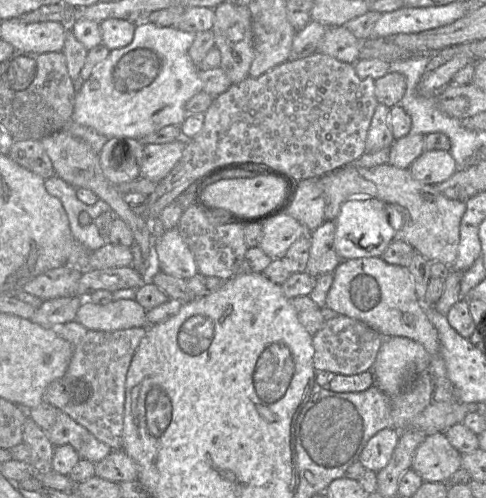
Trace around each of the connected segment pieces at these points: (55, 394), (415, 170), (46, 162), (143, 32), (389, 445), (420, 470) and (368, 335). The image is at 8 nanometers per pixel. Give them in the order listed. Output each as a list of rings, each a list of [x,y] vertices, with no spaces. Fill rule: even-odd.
[[[72,321],[56,331],[72,345],[73,355],[65,374],[47,387],[44,402],[66,413],[112,451],[123,450],[126,376],[147,327],[96,331]]]
[[[424,151],[408,168],[413,179],[436,185],[449,179],[458,166],[449,151]]]
[[[15,140],[8,156],[43,179],[48,179],[55,174],[53,164],[40,140]]]
[[[151,22],[137,23],[132,42],[123,48],[111,50],[107,59],[93,70],[89,79],[78,89],[72,121],[108,138],[129,137],[138,140],[143,140],[168,125],[180,126],[187,117],[186,103],[203,91],[199,78],[200,68],[188,54],[195,36],[196,33],[174,27],[158,26]]]
[[[388,427],[376,433],[362,450],[359,461],[366,470],[379,472],[390,461],[399,441],[400,432]]]
[[[444,432],[427,435],[416,449],[412,467],[424,482],[447,482],[449,478],[461,468],[462,454],[448,441]]]
[[[338,315],[325,321],[323,328],[312,338],[313,366],[317,372],[328,371],[341,375],[356,375],[371,371],[383,339],[368,325],[347,316]]]

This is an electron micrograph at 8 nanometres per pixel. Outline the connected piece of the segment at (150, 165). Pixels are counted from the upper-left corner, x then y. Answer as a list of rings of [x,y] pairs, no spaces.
[[[186,140],[172,143],[145,144],[140,177],[158,183],[165,178],[182,157]]]

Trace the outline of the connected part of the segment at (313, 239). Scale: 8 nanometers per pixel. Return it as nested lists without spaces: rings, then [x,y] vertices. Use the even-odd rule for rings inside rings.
[[[325,221],[308,234],[311,247],[305,272],[313,277],[333,273],[343,261],[334,248],[335,230],[336,226],[333,221]]]

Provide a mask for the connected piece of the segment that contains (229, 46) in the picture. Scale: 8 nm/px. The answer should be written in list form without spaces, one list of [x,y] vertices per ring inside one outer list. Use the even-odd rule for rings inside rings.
[[[224,1],[214,8],[215,47],[221,54],[220,68],[226,73],[232,85],[242,82],[249,76],[249,70],[255,57],[251,13],[248,6],[240,6]]]

